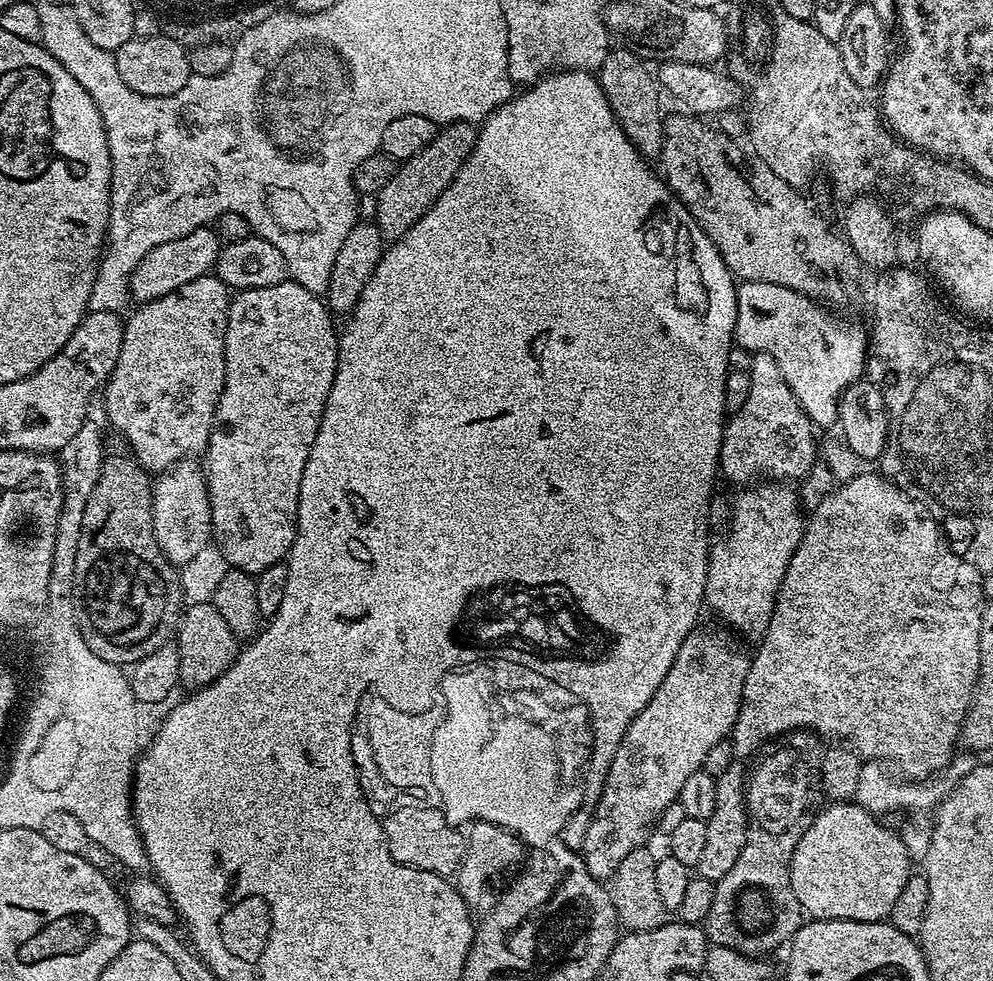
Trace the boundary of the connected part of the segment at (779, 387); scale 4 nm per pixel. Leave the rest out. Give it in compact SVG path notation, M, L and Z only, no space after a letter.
M765 352L751 353L750 362L746 367L750 374L750 394L746 398L742 410L731 413L724 425L724 437L720 443L719 475L724 476L736 486L748 486L756 481L764 482L799 482L804 475L818 462L817 429L810 422L810 418L802 410L798 398L794 398L794 390L786 386L786 378L782 378L782 370Z

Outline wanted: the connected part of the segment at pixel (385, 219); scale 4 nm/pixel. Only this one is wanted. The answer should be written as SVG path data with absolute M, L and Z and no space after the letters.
M459 120L453 124L443 125L437 131L436 137L418 154L414 154L409 160L403 161L397 167L394 178L382 186L382 190L376 198L376 214L374 222L380 227L380 233L384 235L385 241L400 240L434 202L450 186L450 182L458 174L458 170L466 162L466 158L474 150L476 145L476 134L478 128L476 124L467 124Z

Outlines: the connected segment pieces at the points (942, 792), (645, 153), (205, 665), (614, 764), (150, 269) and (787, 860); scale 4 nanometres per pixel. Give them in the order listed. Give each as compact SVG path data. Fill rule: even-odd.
M877 761L861 763L855 803L873 814L904 810L911 815L910 818L914 823L924 826L925 828L908 828L901 831L907 854L913 865L923 869L927 866L929 856L931 856L932 843L936 835L935 828L939 828L940 808L944 808L944 804L955 796L956 792L960 790L960 784L954 780L951 782L944 780L940 784L939 779L936 778L927 781L905 781L898 778L894 780L886 774L883 768L885 767Z
M613 47L597 70L596 77L606 94L611 112L628 139L645 159L657 159L664 141L664 112L660 110L662 92L653 71L632 51Z
M189 603L180 621L176 649L180 684L188 690L195 690L212 684L219 676L226 674L226 670L230 670L238 655L238 641L226 618L213 604Z
M704 626L697 627L678 646L674 666L662 678L662 686L654 690L650 702L630 722L618 750L610 762L608 777L596 807L591 809L588 829L584 832L582 855L584 865L591 876L599 880L611 879L618 862L630 854L630 850L641 847L648 835L653 834L657 820L671 803L679 801L682 782L690 774L701 771L706 762L706 754L717 742L729 739L738 710L742 702L742 686L748 673L749 653L739 652L728 641L729 633L707 632Z
M211 227L196 228L182 238L174 238L174 242L162 242L154 246L138 262L138 266L128 279L128 290L131 299L137 305L147 304L154 298L162 298L162 294L170 294L170 290L178 290L178 286L186 286L186 282L194 282L194 278L209 275L215 269L216 259L220 253L222 241Z
M776 748L769 756L761 755L760 761L756 764L756 769L751 769L750 775L746 780L744 789L744 797L746 798L746 806L748 807L748 829L746 830L746 846L742 846L742 854L738 854L738 862L734 862L734 866L730 869L730 874L726 874L726 878L715 881L716 893L714 894L714 902L710 905L710 914L704 919L702 925L705 932L708 933L708 939L713 945L729 948L730 950L738 950L747 956L755 956L757 958L767 957L767 952L772 952L775 948L783 949L785 945L791 941L800 925L805 923L806 916L802 911L798 898L794 894L794 886L792 885L792 855L798 846L798 842L802 838L802 834L806 834L806 830L810 830L810 826L814 822L814 818L819 814L822 807L822 793L820 790L820 766L815 759L811 760L808 756L803 756L796 748Z

